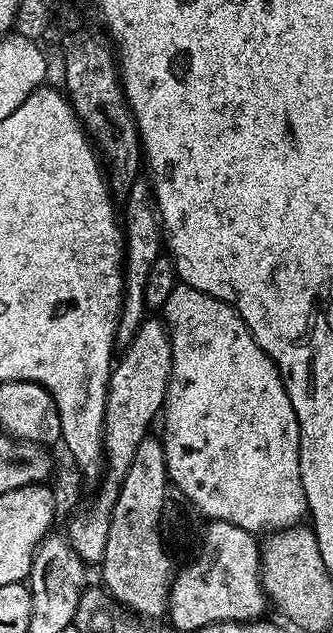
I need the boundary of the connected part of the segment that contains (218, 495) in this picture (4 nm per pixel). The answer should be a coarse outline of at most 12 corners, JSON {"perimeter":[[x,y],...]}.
{"perimeter":[[231,305],[163,308],[170,484],[256,535],[308,516],[283,376]]}

